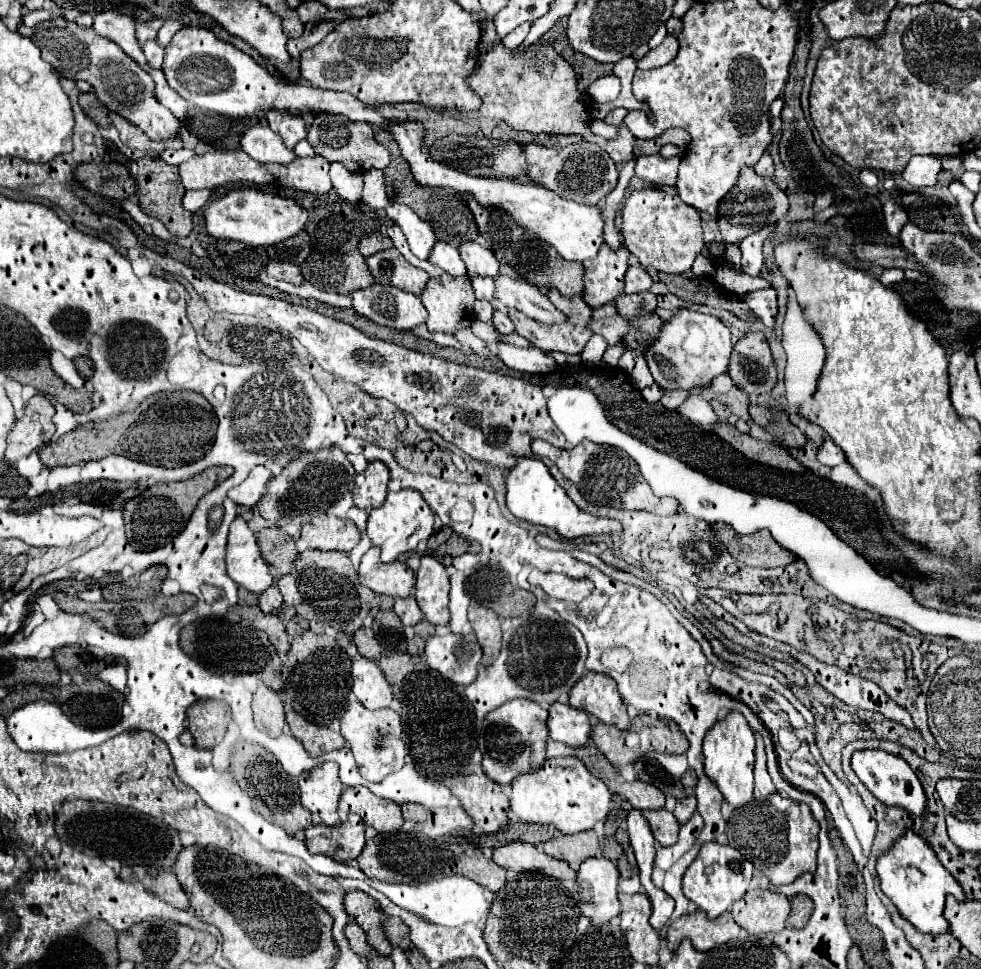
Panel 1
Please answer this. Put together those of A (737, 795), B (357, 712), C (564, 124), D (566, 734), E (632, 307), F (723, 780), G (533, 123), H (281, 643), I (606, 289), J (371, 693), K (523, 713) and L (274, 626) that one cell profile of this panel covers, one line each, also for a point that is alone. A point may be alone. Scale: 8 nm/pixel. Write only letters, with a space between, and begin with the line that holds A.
A F
B
C G
D
E
H L
I
J
K

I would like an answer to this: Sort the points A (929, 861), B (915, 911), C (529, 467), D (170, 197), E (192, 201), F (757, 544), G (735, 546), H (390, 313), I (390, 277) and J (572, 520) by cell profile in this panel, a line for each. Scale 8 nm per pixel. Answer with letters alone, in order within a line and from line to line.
A B
C J
D
E
F G
H
I

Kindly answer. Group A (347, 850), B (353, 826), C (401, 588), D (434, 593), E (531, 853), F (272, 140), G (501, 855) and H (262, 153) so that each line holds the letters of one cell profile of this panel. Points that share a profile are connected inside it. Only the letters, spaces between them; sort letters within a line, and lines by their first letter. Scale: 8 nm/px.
A B
C
D
E G
F H

